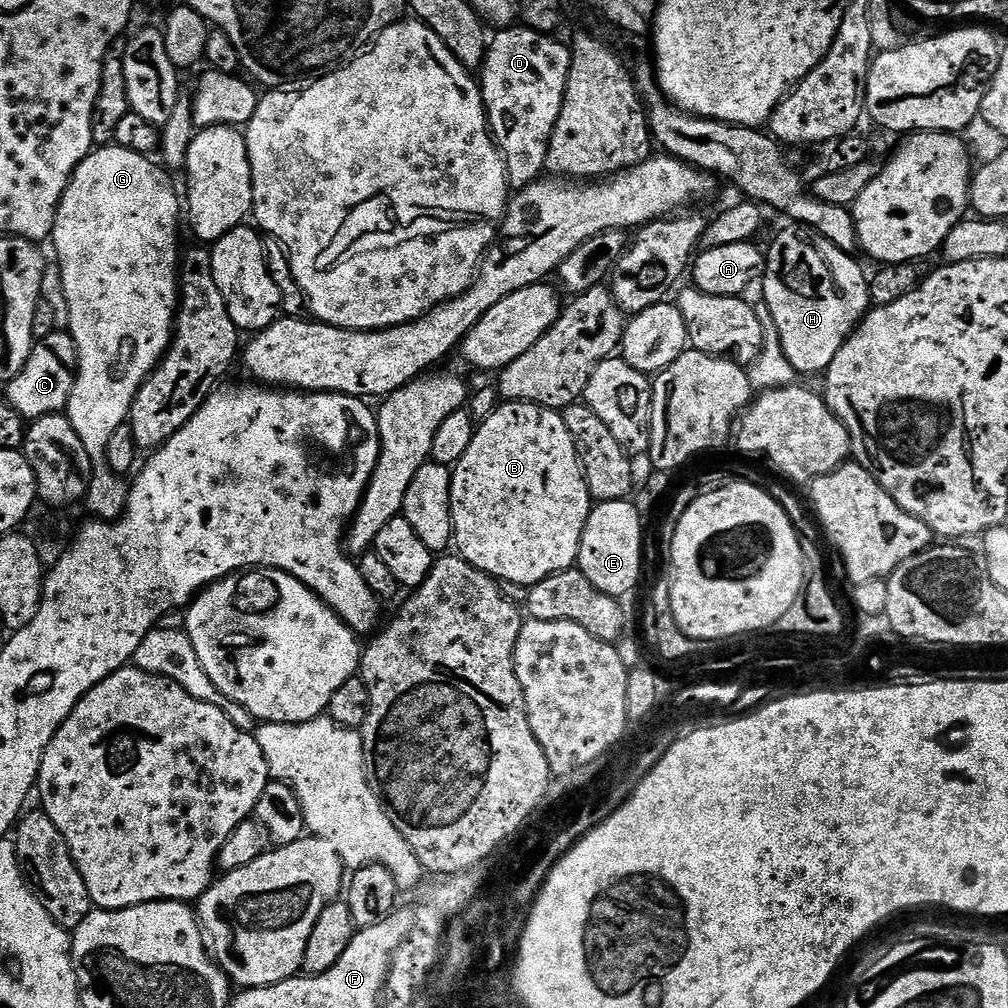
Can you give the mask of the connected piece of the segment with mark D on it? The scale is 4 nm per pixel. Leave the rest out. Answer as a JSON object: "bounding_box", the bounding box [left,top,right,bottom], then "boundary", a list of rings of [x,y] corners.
{"bounding_box":[482,26,572,190],"boundary":[[[508,26],[496,37],[491,37],[486,48],[482,65],[484,80],[484,108],[488,112],[488,126],[496,147],[504,153],[504,165],[508,171],[509,189],[519,190],[527,184],[535,184],[545,171],[544,163],[548,157],[548,139],[552,136],[554,126],[558,122],[558,114],[562,110],[562,102],[566,94],[566,78],[570,70],[572,57],[567,43],[559,44],[551,35],[535,32],[530,27]]]}

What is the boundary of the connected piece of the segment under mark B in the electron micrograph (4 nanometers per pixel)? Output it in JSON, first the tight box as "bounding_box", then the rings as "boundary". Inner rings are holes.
{"bounding_box":[450,402,594,590],"boundary":[[[511,402],[501,403],[496,412],[490,414],[490,418],[479,421],[474,434],[474,442],[470,442],[466,454],[462,454],[462,458],[452,468],[450,502],[452,503],[452,534],[455,551],[463,556],[466,562],[470,562],[478,570],[491,576],[493,580],[503,582],[505,585],[521,584],[521,589],[524,590],[531,588],[533,584],[542,582],[542,578],[550,578],[576,564],[582,542],[582,530],[586,526],[586,518],[592,513],[594,507],[592,495],[586,486],[584,466],[580,463],[579,454],[576,453],[576,443],[572,440],[572,432],[566,430],[563,415],[555,408],[544,408],[540,404],[513,404]]]}

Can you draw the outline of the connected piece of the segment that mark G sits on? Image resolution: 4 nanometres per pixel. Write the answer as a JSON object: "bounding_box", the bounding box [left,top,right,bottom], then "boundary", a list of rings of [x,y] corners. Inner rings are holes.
{"bounding_box":[50,146,182,522],"boundary":[[[100,146],[89,152],[87,158],[76,167],[76,173],[66,186],[66,190],[60,199],[60,205],[54,218],[54,226],[50,237],[50,244],[56,247],[58,267],[62,274],[62,290],[66,290],[66,302],[70,306],[70,322],[67,331],[76,344],[76,354],[78,357],[78,371],[76,373],[76,385],[68,399],[66,415],[68,421],[74,426],[78,438],[82,438],[82,446],[86,446],[86,454],[90,454],[92,459],[92,481],[88,487],[86,505],[92,511],[93,517],[105,522],[120,519],[124,515],[124,507],[128,501],[129,481],[123,476],[116,476],[110,470],[108,463],[108,443],[110,434],[118,430],[128,419],[128,412],[132,409],[134,398],[138,394],[140,387],[144,385],[148,376],[159,366],[168,351],[174,335],[174,325],[178,308],[178,269],[182,259],[182,247],[180,248],[180,220],[182,224],[182,196],[176,193],[176,188],[172,185],[172,180],[167,176],[159,163],[155,164],[155,159],[138,154],[134,150],[126,150],[119,146]]]}

